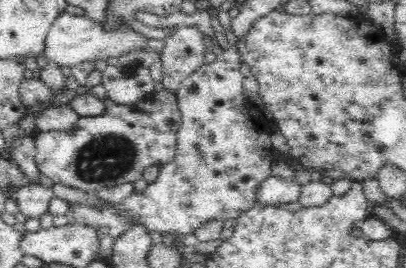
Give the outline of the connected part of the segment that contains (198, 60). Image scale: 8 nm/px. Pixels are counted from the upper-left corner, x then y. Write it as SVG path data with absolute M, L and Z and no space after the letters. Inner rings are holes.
M177 25L164 39L160 54L164 76L164 89L176 93L181 82L205 64L205 53L212 42L195 26Z

